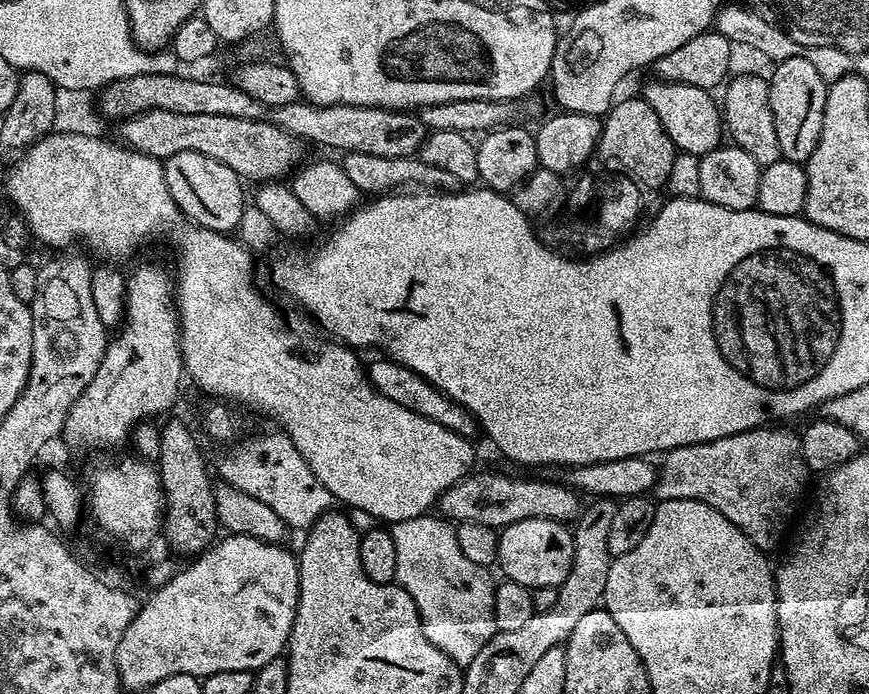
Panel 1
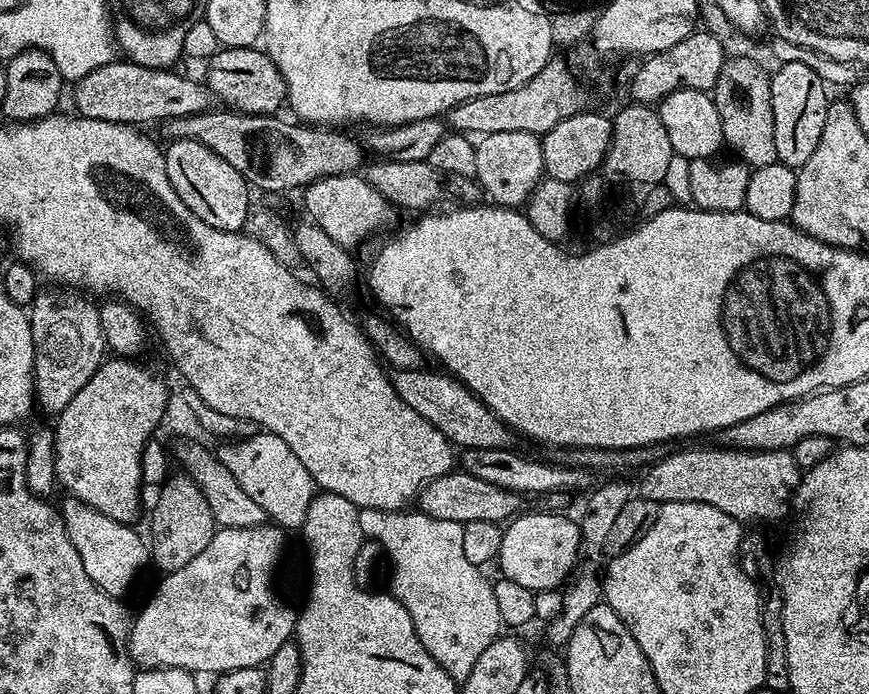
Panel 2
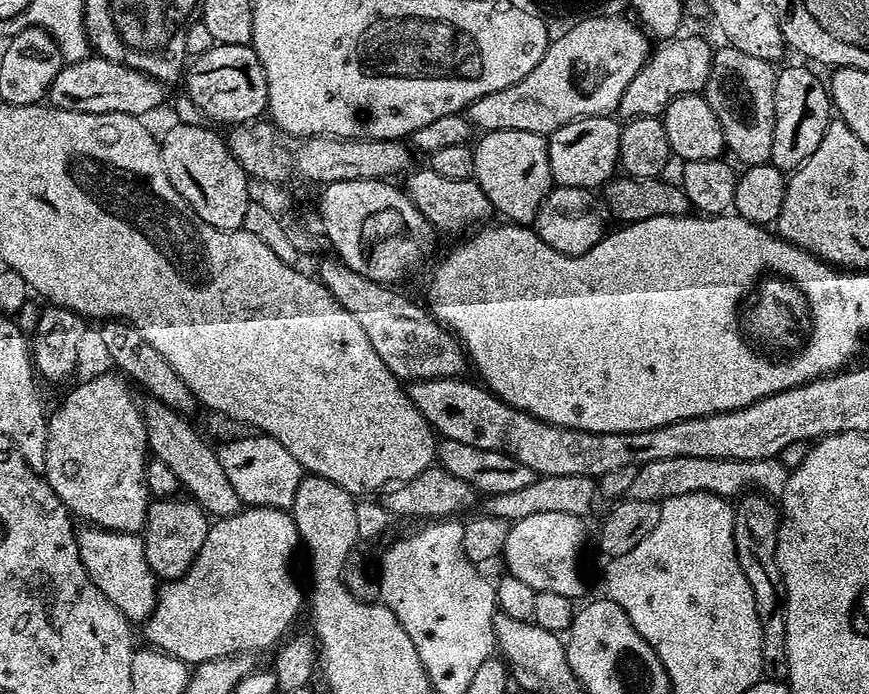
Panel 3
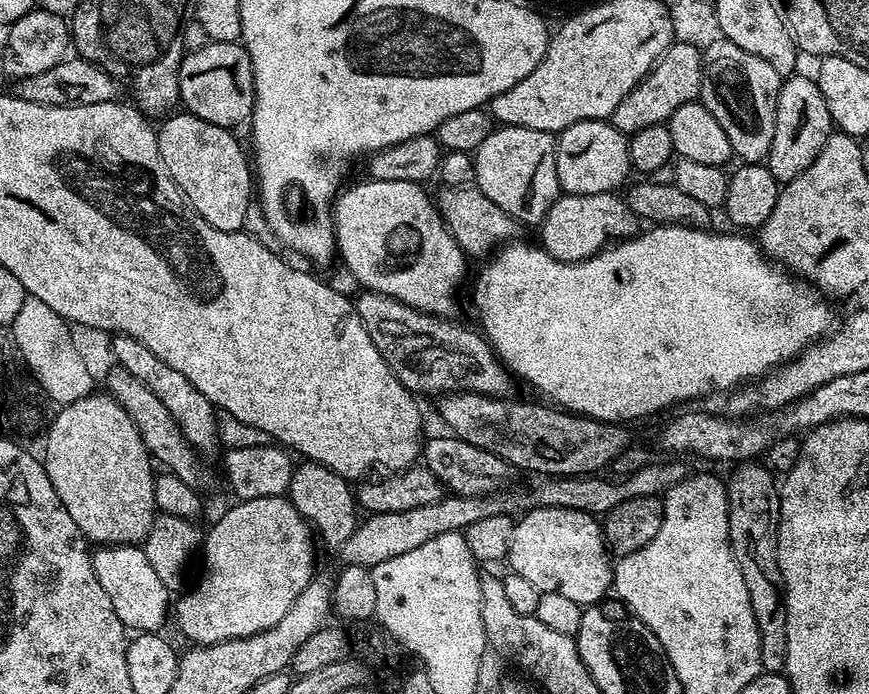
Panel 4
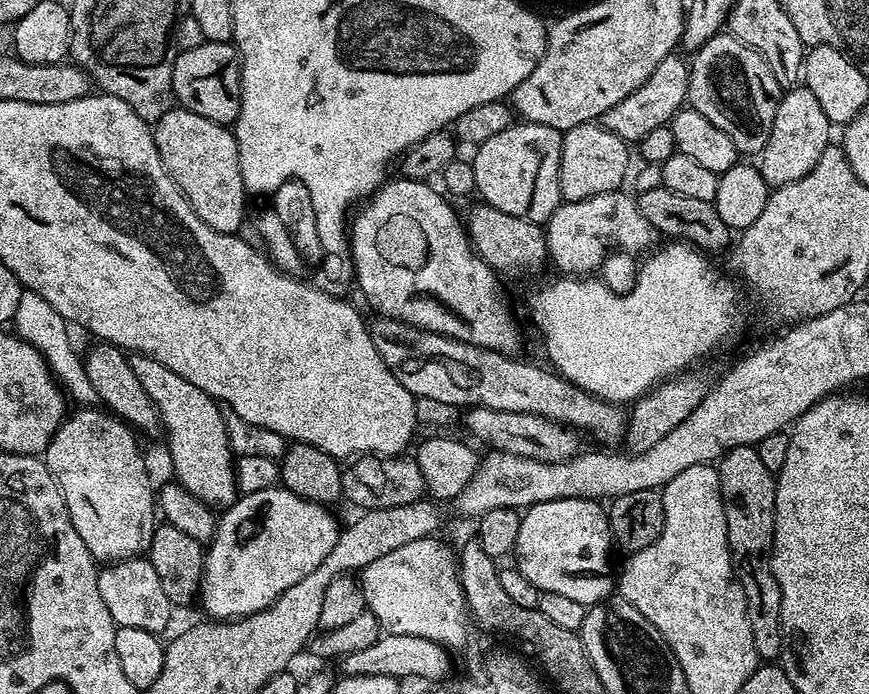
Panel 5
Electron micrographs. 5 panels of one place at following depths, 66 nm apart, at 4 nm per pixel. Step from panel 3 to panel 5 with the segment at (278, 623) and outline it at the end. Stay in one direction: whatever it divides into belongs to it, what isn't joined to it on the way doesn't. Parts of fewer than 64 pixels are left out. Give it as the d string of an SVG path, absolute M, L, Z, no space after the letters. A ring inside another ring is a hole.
M273 486L266 490L258 490L254 494L243 494L236 499L229 508L223 509L222 515L219 517L216 525L214 538L206 548L204 577L200 579L200 594L198 600L199 603L204 603L205 610L212 615L209 617L216 622L235 622L249 616L256 616L260 612L265 612L282 593L290 590L290 586L302 582L302 578L306 578L306 574L310 574L310 570L318 570L318 566L326 558L326 554L330 554L330 550L334 550L334 542L338 542L342 531L341 525L336 525L335 518L328 512L331 511L329 511L325 505L304 500L301 496L294 494L290 489L283 486Z

